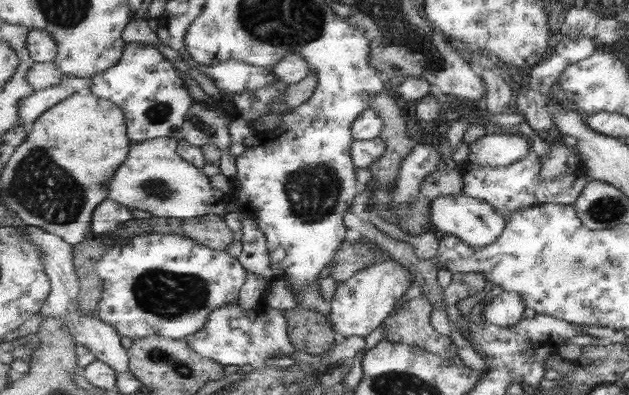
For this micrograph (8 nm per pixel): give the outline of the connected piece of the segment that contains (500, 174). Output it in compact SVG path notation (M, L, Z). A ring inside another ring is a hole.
M530 151L530 156L526 161L509 166L480 166L467 161L462 166L465 183L463 192L470 197L476 197L476 199L482 199L482 201L494 205L494 209L498 209L498 213L502 213L506 221L510 221L516 211L534 207L540 203L574 205L588 183L586 175L574 173L544 180L544 178L540 178L540 169L542 169L541 158L533 151Z

